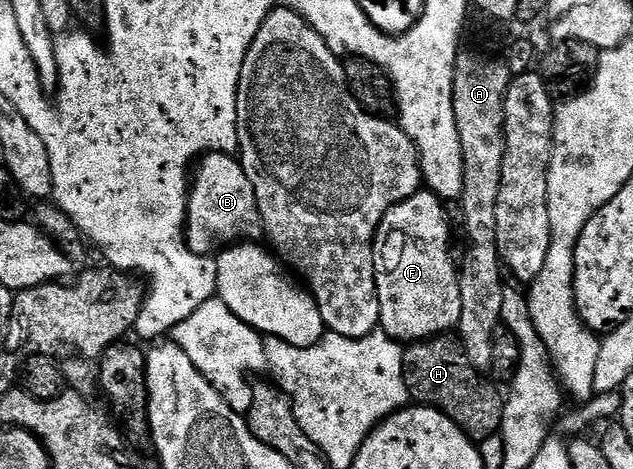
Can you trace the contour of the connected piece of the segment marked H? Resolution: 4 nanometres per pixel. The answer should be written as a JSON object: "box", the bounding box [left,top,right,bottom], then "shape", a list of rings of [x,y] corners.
{"box":[404,336,505,443],"shape":[[[437,336],[411,343],[404,350],[404,372],[409,395],[417,403],[441,410],[473,443],[500,433],[505,395],[499,394],[497,387],[477,370],[455,337]]]}

